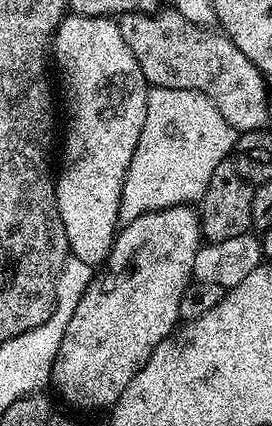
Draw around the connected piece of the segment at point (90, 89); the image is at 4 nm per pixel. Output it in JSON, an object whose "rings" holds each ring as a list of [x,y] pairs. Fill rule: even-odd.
{"rings":[[[64,16],[53,37],[53,64],[59,67],[63,100],[67,103],[67,137],[61,140],[63,169],[58,169],[55,177],[57,214],[61,214],[65,225],[70,255],[99,266],[115,245],[121,224],[121,190],[125,186],[125,174],[129,174],[129,162],[133,162],[133,150],[137,150],[137,138],[141,138],[141,126],[145,126],[149,85],[145,74],[141,74],[141,66],[137,66],[137,58],[133,58],[133,50],[121,38],[118,23],[105,16]]]}

